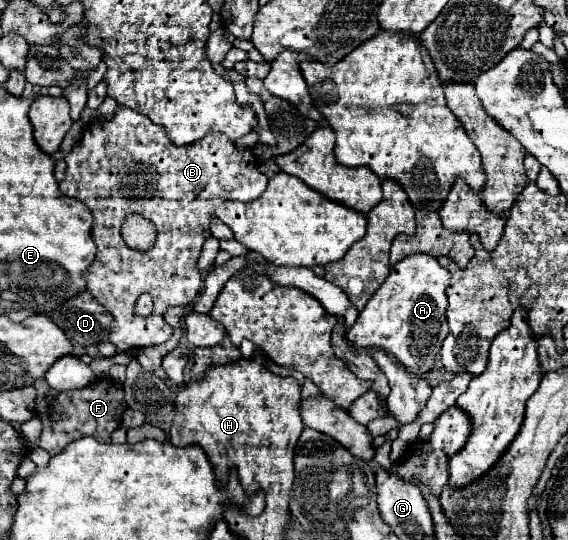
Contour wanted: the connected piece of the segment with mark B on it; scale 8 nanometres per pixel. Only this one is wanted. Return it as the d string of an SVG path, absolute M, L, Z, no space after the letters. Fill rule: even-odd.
M117 107L113 119L99 117L85 127L81 141L75 143L71 153L65 157L65 163L67 171L65 179L59 183L59 191L67 197L83 201L93 215L93 241L97 245L97 255L85 273L85 281L87 291L113 317L109 341L117 347L117 353L165 343L173 335L173 329L163 321L163 311L173 305L193 303L197 293L201 291L203 279L201 273L197 273L197 259L209 235L213 201L253 201L267 187L267 177L257 169L257 157L251 149L239 153L223 133L209 133L193 145L179 147L169 139L165 129L149 121L149 117L137 111L133 113L133 109L129 107ZM129 211L135 211L145 219L151 219L157 227L157 243L147 253L131 251L121 237L121 223ZM143 293L149 293L153 297L153 313L149 317L135 315L137 297Z

